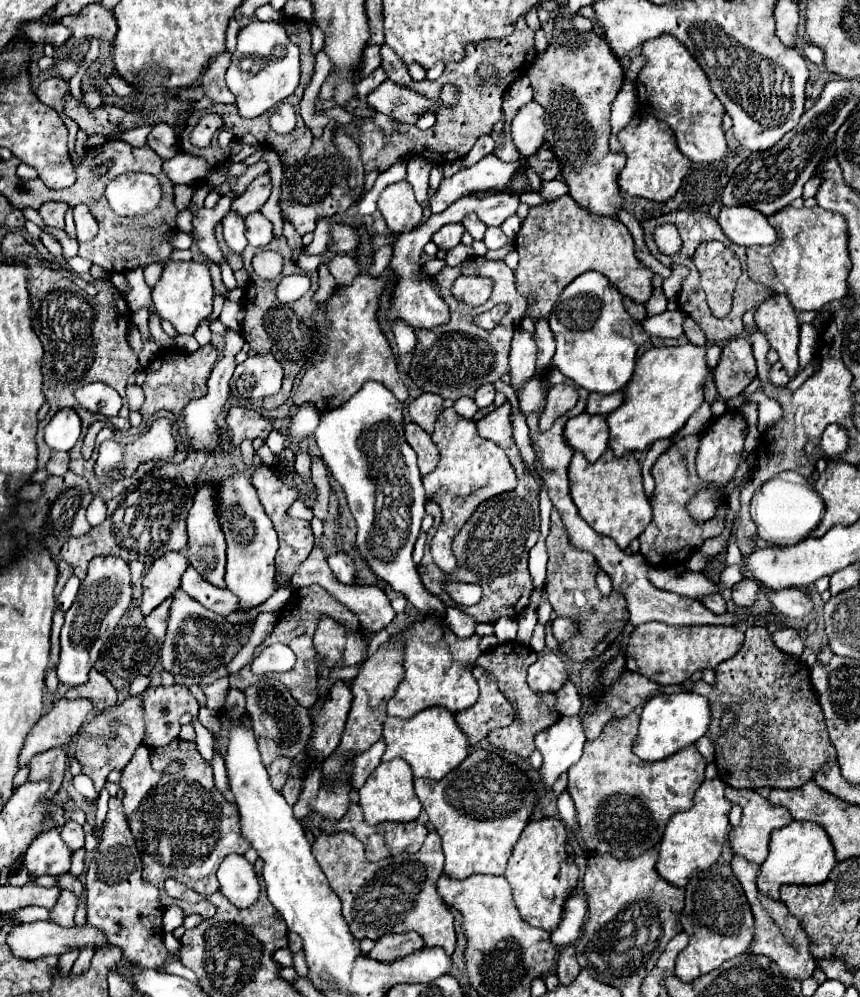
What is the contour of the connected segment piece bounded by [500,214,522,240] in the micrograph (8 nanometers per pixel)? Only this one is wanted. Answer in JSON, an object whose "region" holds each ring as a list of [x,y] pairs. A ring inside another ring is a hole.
{"region":[[[514,214],[514,216],[510,216],[500,228],[502,228],[502,232],[504,232],[510,240],[514,240],[516,232],[520,230],[520,224],[522,224],[522,218],[518,218],[518,214]]]}

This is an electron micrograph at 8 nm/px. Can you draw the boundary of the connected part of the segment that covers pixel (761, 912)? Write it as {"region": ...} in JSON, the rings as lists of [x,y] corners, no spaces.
{"region":[[[734,856],[730,866],[732,866],[736,878],[740,880],[740,884],[746,892],[746,898],[752,906],[752,914],[754,914],[754,920],[756,920],[756,934],[754,934],[754,940],[750,944],[750,952],[764,954],[764,956],[772,958],[778,964],[778,968],[782,970],[782,974],[788,976],[788,978],[804,980],[804,978],[812,976],[812,972],[816,968],[816,960],[810,954],[808,934],[802,930],[802,924],[796,922],[796,918],[792,914],[788,914],[788,908],[782,902],[772,900],[766,894],[760,894],[760,890],[756,888],[756,878],[758,878],[760,866],[748,862],[742,856]]]}

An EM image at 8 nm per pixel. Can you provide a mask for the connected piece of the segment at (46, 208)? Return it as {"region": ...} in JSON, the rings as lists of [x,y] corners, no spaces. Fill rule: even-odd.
{"region":[[[44,202],[38,212],[48,226],[64,228],[64,212],[66,210],[68,210],[66,202]]]}

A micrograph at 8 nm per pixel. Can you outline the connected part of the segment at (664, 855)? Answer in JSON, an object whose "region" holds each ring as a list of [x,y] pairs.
{"region":[[[720,778],[704,780],[694,794],[694,806],[686,812],[676,812],[666,826],[664,838],[660,842],[660,854],[656,870],[658,874],[674,886],[684,886],[696,872],[710,868],[718,862],[722,854],[722,844],[728,836],[728,814],[732,804],[724,798],[726,784]]]}

